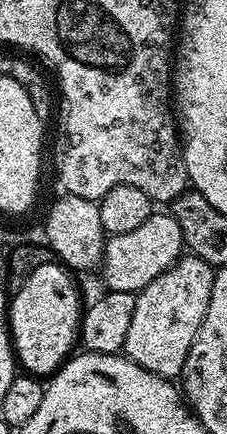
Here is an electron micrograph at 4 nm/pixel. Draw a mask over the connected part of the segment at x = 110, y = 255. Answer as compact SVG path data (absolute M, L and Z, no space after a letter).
M155 213L131 233L111 235L105 241L105 255L101 259L100 274L105 274L105 287L110 291L142 291L159 273L177 264L186 250L183 229L171 213Z

